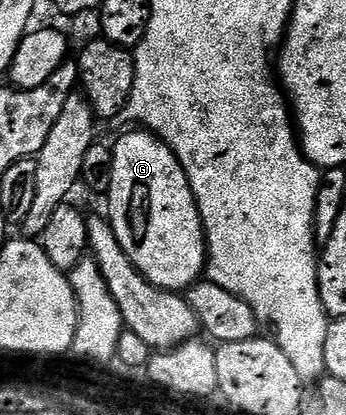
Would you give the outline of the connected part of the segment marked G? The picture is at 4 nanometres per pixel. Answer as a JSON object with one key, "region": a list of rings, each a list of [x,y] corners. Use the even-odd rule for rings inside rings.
{"region":[[[129,130],[112,145],[113,169],[111,186],[107,193],[109,212],[107,219],[113,225],[119,246],[131,258],[131,262],[142,276],[156,286],[171,292],[188,290],[202,279],[207,268],[207,249],[205,247],[205,224],[197,209],[197,200],[189,185],[187,174],[177,160],[175,153],[161,139],[148,130]]]}

